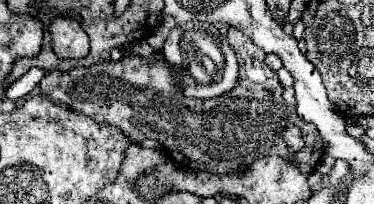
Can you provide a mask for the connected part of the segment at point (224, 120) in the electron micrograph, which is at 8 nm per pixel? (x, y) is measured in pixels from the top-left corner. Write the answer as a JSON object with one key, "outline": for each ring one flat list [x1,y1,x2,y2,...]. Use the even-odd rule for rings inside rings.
{"outline":[[231,27,227,33,231,49,237,53,239,77,237,87,231,89,225,99,197,101,181,95,179,79,163,57,123,57,113,63,95,63,91,67,75,67,67,73,51,71,41,81,41,93,59,105,65,105,77,113,91,117,95,123,115,125,131,139,141,143,143,139,155,139,163,145,169,157,187,167,187,171,209,171,215,175,235,173,241,165,249,165,259,157,277,155,291,159,301,173,309,175,323,157,323,141,317,127,303,123,293,107,283,101,283,85,277,73,265,63,265,51,251,43,251,37,241,29],[287,123,297,125,303,131,305,147,297,155,291,155,283,143,283,127]]}

